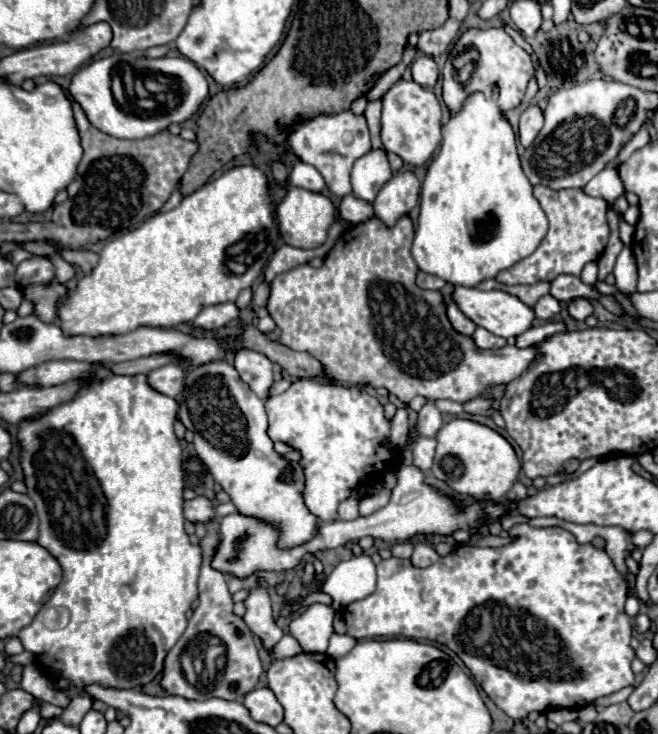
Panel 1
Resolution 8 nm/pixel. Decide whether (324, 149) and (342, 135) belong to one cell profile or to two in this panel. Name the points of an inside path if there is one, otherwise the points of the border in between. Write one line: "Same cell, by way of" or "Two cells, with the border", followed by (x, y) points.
Same cell, by way of (332, 140)

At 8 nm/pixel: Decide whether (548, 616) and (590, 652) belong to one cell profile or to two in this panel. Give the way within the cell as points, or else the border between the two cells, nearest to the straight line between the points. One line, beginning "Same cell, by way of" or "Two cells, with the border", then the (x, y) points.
Same cell, by way of (567, 637)

